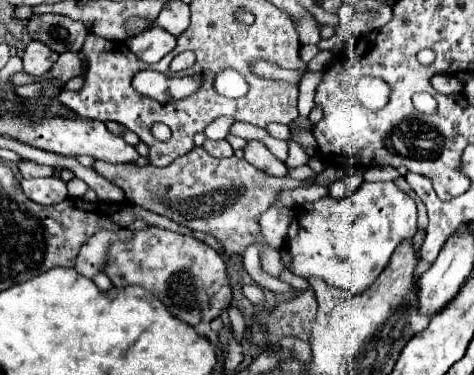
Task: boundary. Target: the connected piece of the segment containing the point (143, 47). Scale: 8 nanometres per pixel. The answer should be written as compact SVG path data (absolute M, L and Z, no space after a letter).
M153 24L147 32L141 32L139 36L127 40L131 52L145 64L157 64L165 54L169 54L175 48L175 44L175 36L171 36L157 24Z

